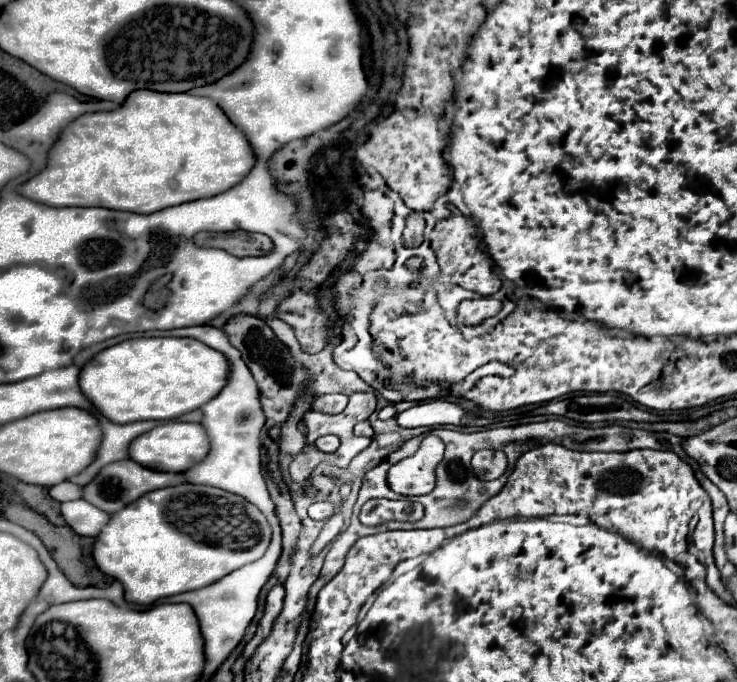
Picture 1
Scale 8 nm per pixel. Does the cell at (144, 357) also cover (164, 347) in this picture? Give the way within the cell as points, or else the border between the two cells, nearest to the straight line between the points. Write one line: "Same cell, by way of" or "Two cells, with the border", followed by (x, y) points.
Same cell, by way of (162, 359)

